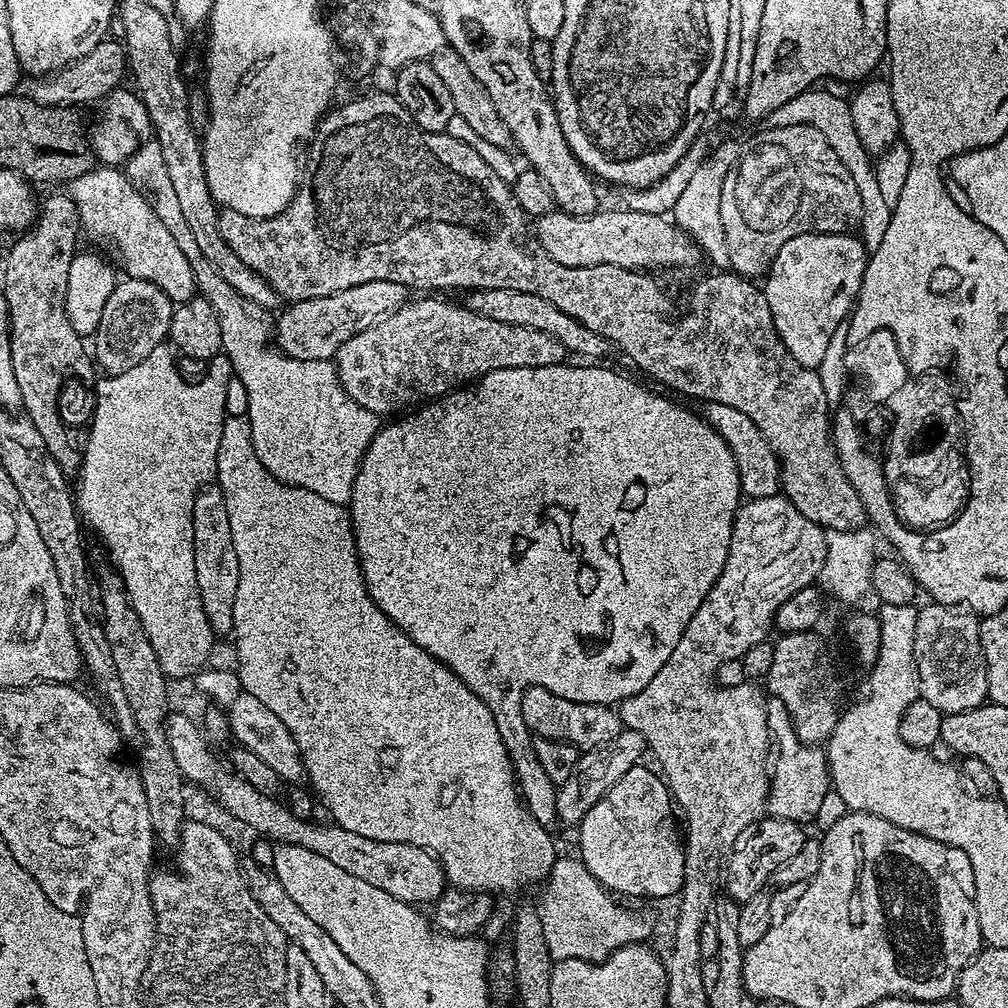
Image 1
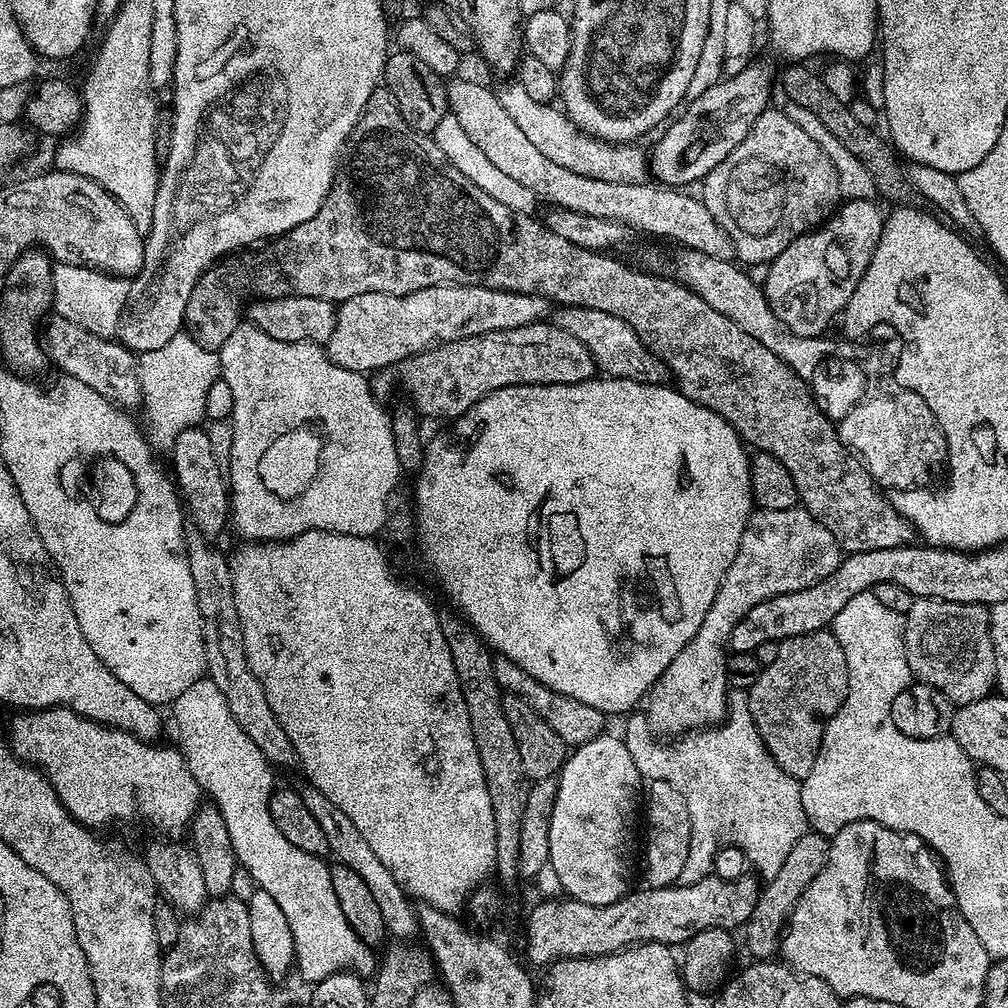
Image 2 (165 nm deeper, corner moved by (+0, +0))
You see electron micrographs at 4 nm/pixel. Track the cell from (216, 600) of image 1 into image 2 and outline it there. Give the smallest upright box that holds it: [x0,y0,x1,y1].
[171,427,230,536]

